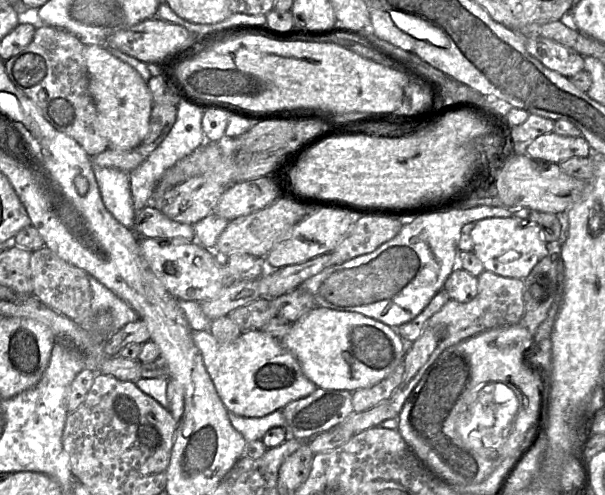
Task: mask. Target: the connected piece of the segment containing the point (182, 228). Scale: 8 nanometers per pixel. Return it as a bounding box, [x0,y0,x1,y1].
[132,202,195,242]

